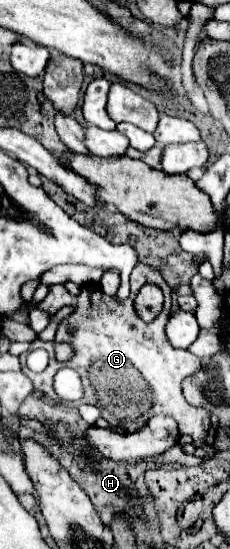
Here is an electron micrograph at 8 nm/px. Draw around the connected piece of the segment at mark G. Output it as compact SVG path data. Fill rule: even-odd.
M136 266L130 274L128 300L120 300L116 296L110 298L100 288L92 288L92 286L84 286L78 296L72 296L62 284L56 284L50 288L48 296L40 302L38 308L54 316L64 306L74 306L74 312L64 320L64 324L58 326L54 342L70 342L76 354L70 362L60 364L54 358L54 342L36 344L36 348L48 350L50 364L42 374L34 374L26 368L26 362L22 362L24 364L22 370L34 382L34 388L44 392L52 400L58 400L52 388L54 374L62 366L74 368L84 384L82 402L96 404L102 410L102 418L110 426L136 430L138 426L146 424L146 420L152 414L168 414L178 422L182 434L190 434L194 438L194 444L202 446L202 438L210 428L210 414L204 412L202 408L192 408L182 396L182 380L190 374L196 374L196 370L200 370L202 364L200 358L192 356L188 350L178 350L170 346L164 334L164 326L170 318L170 306L172 306L172 288L166 284L166 280L150 268ZM144 284L156 284L164 294L164 308L150 324L138 318L134 310L134 298ZM68 324L74 332L70 332Z

